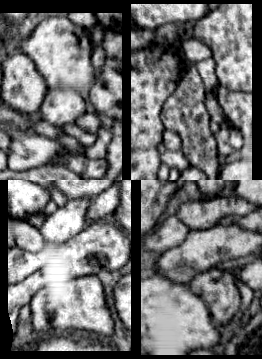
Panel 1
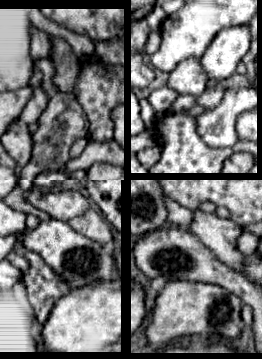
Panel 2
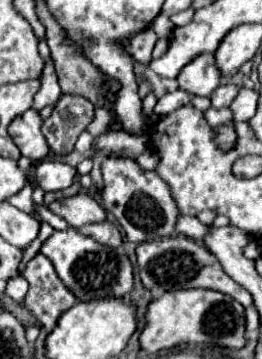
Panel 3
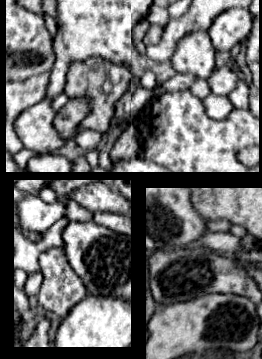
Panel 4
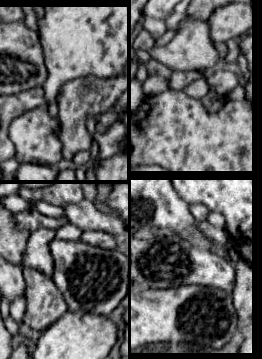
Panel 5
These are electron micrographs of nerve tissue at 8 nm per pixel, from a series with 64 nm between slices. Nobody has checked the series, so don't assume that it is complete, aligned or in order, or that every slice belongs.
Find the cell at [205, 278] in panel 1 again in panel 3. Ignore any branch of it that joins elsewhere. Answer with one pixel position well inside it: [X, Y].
[48, 298]

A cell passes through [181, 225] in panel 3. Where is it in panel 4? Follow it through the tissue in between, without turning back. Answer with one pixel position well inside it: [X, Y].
[224, 242]

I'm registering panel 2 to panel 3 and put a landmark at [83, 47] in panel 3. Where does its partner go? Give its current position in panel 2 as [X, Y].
[76, 55]

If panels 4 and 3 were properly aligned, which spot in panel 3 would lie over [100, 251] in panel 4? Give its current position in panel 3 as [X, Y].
[88, 263]

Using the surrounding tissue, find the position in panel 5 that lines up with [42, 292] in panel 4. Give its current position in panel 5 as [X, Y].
[23, 310]

